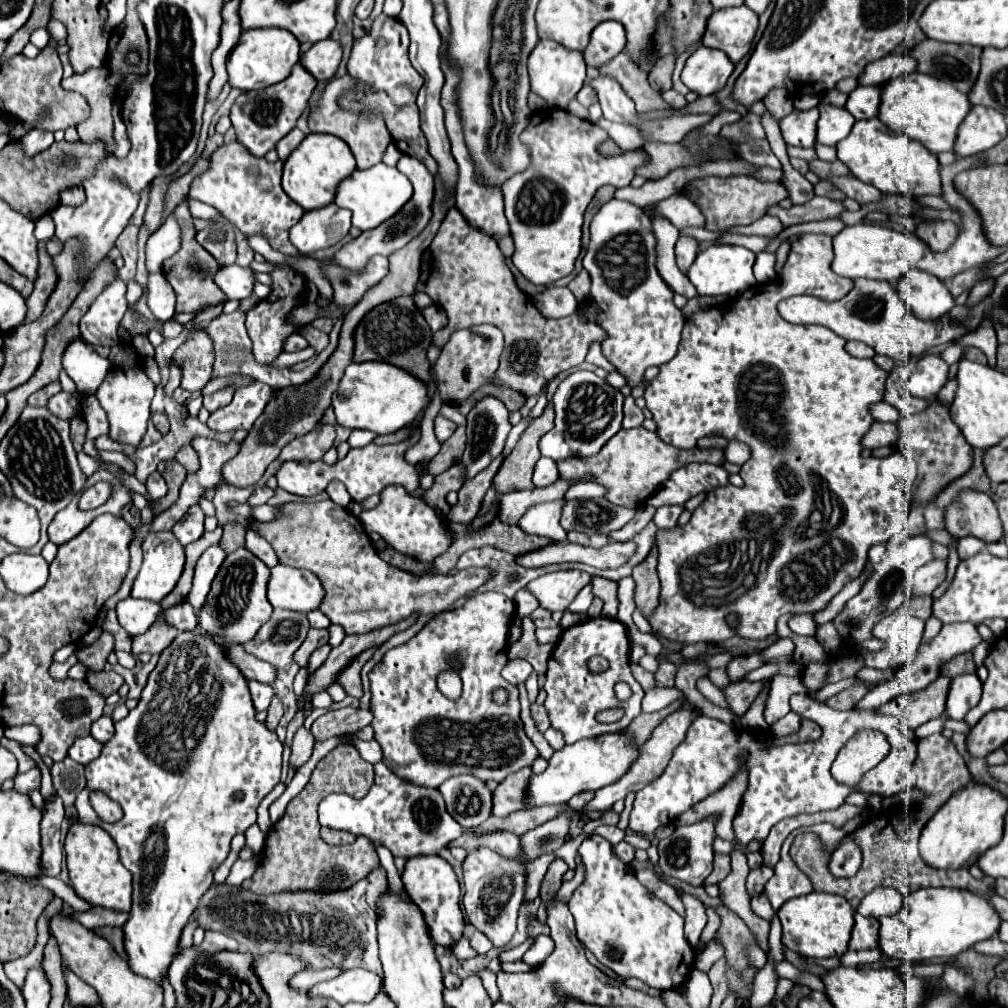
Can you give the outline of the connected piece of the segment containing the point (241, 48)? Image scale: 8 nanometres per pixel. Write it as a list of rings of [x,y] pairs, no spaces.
[[[258,28],[244,30],[236,48],[228,56],[228,84],[242,92],[264,90],[266,86],[278,84],[290,76],[294,64],[300,60],[300,42],[286,30],[278,28]]]

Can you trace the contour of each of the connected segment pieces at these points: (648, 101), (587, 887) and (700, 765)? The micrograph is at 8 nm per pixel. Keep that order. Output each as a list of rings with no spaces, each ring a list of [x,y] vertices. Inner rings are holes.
[[[624,52],[618,58],[614,58],[608,66],[602,66],[600,74],[614,78],[622,86],[622,90],[634,100],[638,112],[672,110],[664,102],[664,98],[656,90],[652,90],[652,86],[646,80],[646,72],[640,70],[636,64],[632,64]]]
[[[592,834],[580,844],[578,856],[584,864],[584,880],[570,896],[568,908],[574,914],[576,938],[582,946],[620,978],[634,976],[660,990],[680,988],[696,958],[696,950],[684,936],[682,916],[636,880],[634,868],[614,854],[606,838]]]
[[[830,708],[830,726],[822,732],[822,736],[814,742],[806,742],[806,744],[786,744],[786,746],[770,746],[768,740],[772,738],[772,734],[754,734],[748,732],[746,728],[742,730],[734,730],[714,718],[708,716],[698,716],[698,720],[694,720],[694,724],[690,726],[690,732],[686,736],[686,740],[674,750],[674,756],[664,772],[664,776],[660,776],[658,780],[654,780],[654,784],[648,784],[646,788],[642,788],[636,794],[634,800],[634,808],[630,814],[630,828],[634,832],[652,836],[654,830],[660,824],[670,824],[674,822],[674,818],[678,818],[682,812],[686,812],[688,808],[692,808],[696,802],[704,800],[712,790],[722,788],[732,774],[746,764],[748,774],[750,774],[750,786],[748,792],[744,796],[744,806],[740,806],[740,812],[734,818],[734,836],[738,842],[750,842],[750,840],[766,840],[770,828],[774,824],[778,824],[784,818],[790,816],[798,816],[798,814],[814,814],[814,812],[824,812],[824,810],[836,810],[838,806],[842,806],[846,802],[846,798],[850,796],[850,792],[874,792],[880,796],[894,796],[902,790],[906,790],[908,786],[912,786],[912,764],[916,760],[916,736],[910,728],[906,728],[904,722],[900,722],[896,716],[884,716],[878,710],[858,710],[852,708],[848,712],[840,712]],[[860,728],[874,728],[880,730],[888,736],[888,742],[892,746],[892,754],[888,754],[874,770],[866,772],[860,780],[858,786],[846,786],[846,784],[838,784],[832,774],[830,774],[830,766],[838,754],[838,750],[846,744],[846,740],[850,736],[854,736]]]

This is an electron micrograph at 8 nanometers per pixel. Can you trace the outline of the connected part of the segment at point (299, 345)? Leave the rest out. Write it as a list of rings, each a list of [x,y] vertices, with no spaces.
[[[290,334],[286,338],[286,342],[284,342],[286,352],[296,352],[296,350],[302,350],[306,346],[308,346],[308,342],[306,342],[306,338],[302,334]]]

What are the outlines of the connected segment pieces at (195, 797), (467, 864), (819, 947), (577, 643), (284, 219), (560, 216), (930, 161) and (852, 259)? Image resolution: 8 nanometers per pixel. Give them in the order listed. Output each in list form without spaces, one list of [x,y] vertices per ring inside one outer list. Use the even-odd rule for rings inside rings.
[[[180,632],[174,642],[160,654],[160,660],[156,664],[156,668],[152,670],[150,678],[148,678],[148,684],[146,688],[142,690],[142,698],[138,702],[138,706],[134,710],[130,710],[130,714],[116,722],[116,734],[102,746],[102,754],[92,760],[88,766],[86,766],[86,788],[76,796],[76,810],[78,810],[78,820],[80,822],[86,822],[86,824],[96,824],[96,826],[102,826],[110,836],[112,840],[116,842],[118,850],[120,850],[120,862],[132,872],[134,876],[134,894],[132,894],[132,910],[130,910],[130,918],[128,922],[124,924],[124,934],[126,934],[126,952],[128,952],[128,964],[130,968],[140,974],[140,976],[150,976],[150,980],[156,980],[158,984],[162,984],[162,976],[166,974],[168,966],[172,964],[172,958],[174,958],[174,952],[178,950],[178,940],[180,940],[180,934],[182,934],[182,928],[188,924],[190,916],[194,914],[194,908],[198,906],[198,900],[202,896],[202,892],[206,892],[206,888],[210,888],[210,884],[214,882],[212,874],[214,874],[214,868],[218,868],[224,858],[228,856],[230,852],[230,840],[248,830],[252,824],[256,824],[256,808],[258,804],[262,802],[262,798],[280,782],[280,768],[282,768],[282,742],[278,740],[278,736],[274,732],[270,732],[262,722],[256,722],[254,718],[256,710],[252,706],[252,700],[250,700],[250,690],[248,690],[248,684],[246,684],[246,678],[240,676],[238,668],[234,668],[226,656],[224,656],[224,650],[222,646],[218,644],[218,638],[216,636],[210,636],[210,634],[200,634],[200,632]],[[92,790],[100,790],[104,792],[108,798],[116,800],[124,812],[122,820],[114,822],[114,824],[108,824],[108,822],[102,822],[98,818],[98,814],[94,812],[94,808],[90,806],[90,800],[88,800],[88,794]],[[236,792],[244,792],[244,798],[242,800],[236,800],[234,794]]]
[[[480,846],[468,852],[462,862],[462,872],[466,888],[462,906],[464,914],[468,916],[468,922],[492,942],[492,948],[504,948],[516,932],[516,918],[522,906],[522,868],[518,868],[518,864],[514,864],[512,860],[498,856],[490,848]]]
[[[810,892],[806,896],[790,898],[786,904],[782,904],[778,916],[782,922],[782,942],[804,958],[842,956],[848,950],[850,932],[854,926],[854,908],[844,896]]]
[[[598,616],[598,618],[588,618],[576,626],[566,628],[554,646],[554,652],[548,658],[544,690],[546,690],[544,708],[548,712],[550,726],[562,732],[566,744],[574,744],[584,738],[594,738],[606,732],[624,730],[640,714],[640,702],[644,696],[644,690],[634,680],[632,670],[630,670],[630,638],[628,638],[624,624],[614,618]],[[594,654],[600,654],[606,660],[610,660],[610,668],[596,676],[590,674],[586,666],[586,662]],[[620,680],[632,688],[632,696],[626,702],[620,702],[614,694],[614,684]],[[616,706],[622,706],[626,710],[626,716],[622,720],[614,724],[596,722],[594,718],[596,712],[606,710],[606,708],[616,708]]]
[[[234,140],[212,152],[210,168],[192,180],[188,196],[214,206],[244,236],[262,234],[274,250],[298,256],[298,250],[288,240],[288,230],[302,218],[304,210],[283,191],[281,178],[282,162],[272,164],[266,158],[256,158]]]
[[[564,110],[536,112],[522,134],[522,142],[530,148],[532,164],[502,186],[504,214],[516,246],[514,266],[532,284],[546,286],[574,270],[574,262],[580,256],[584,210],[596,190],[604,184],[628,186],[634,178],[634,168],[644,164],[646,158],[640,152],[602,156],[598,148],[606,142],[606,130]]]
[[[878,118],[872,120],[858,120],[846,140],[838,142],[838,160],[848,166],[848,170],[862,182],[876,186],[884,194],[904,194],[904,196],[942,196],[942,182],[938,174],[938,158],[930,154],[922,144],[910,140],[906,134],[890,132]]]
[[[856,224],[846,226],[840,234],[832,238],[834,244],[834,260],[832,270],[838,276],[844,278],[870,278],[870,280],[884,280],[894,284],[896,292],[896,280],[902,278],[910,268],[916,268],[916,262],[922,258],[922,252],[926,250],[926,244],[918,240],[918,236],[908,236],[878,224]]]

